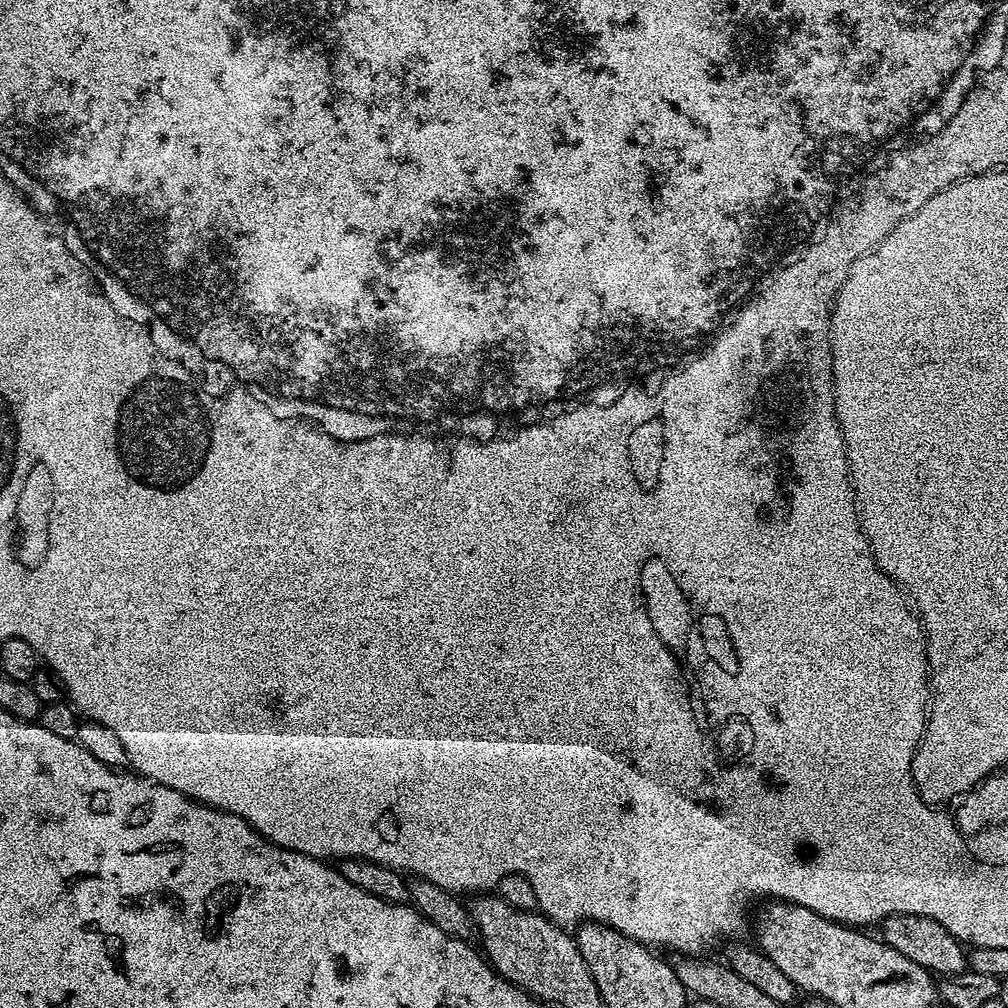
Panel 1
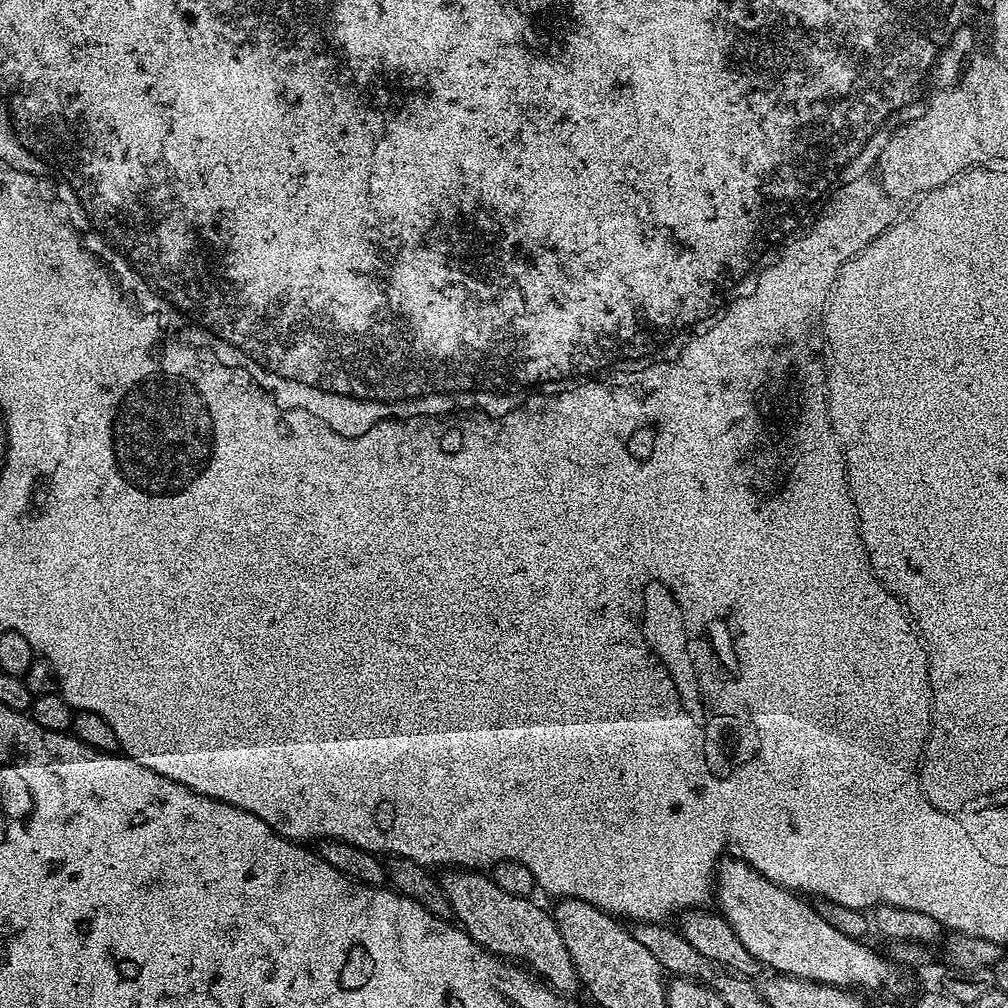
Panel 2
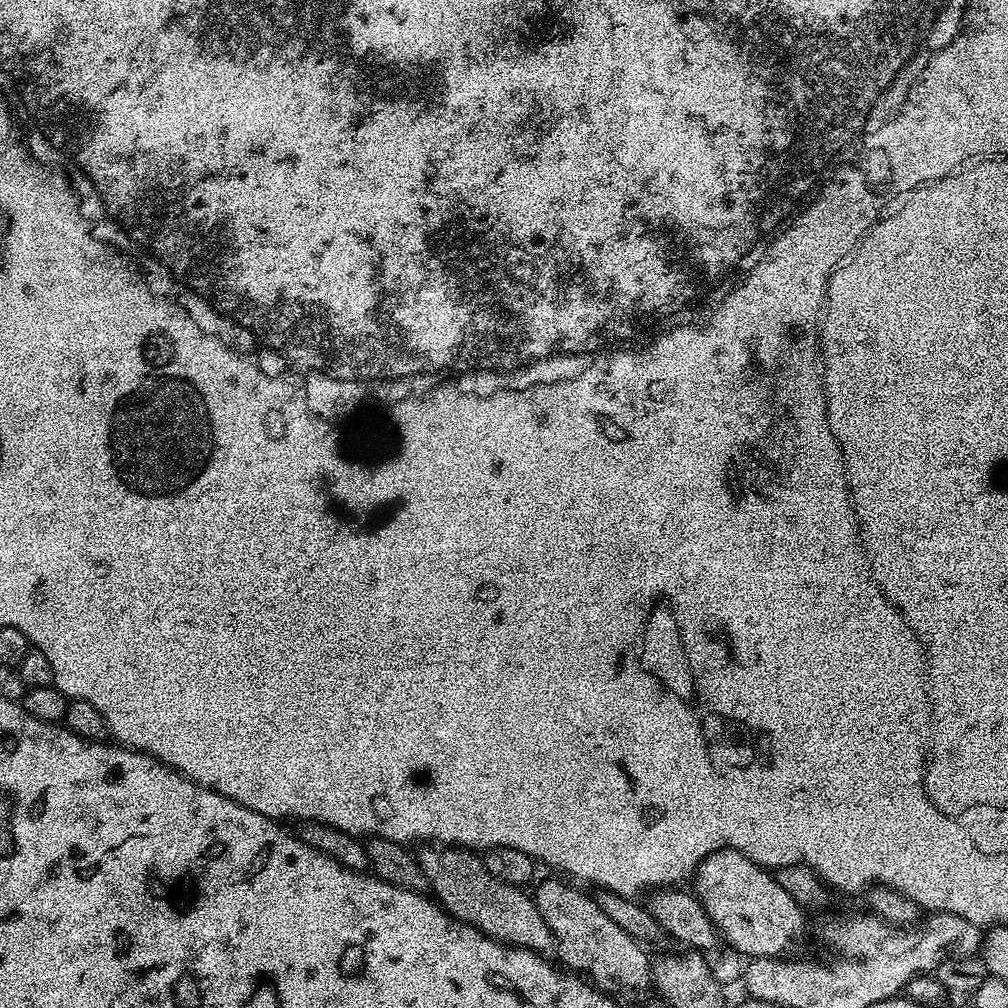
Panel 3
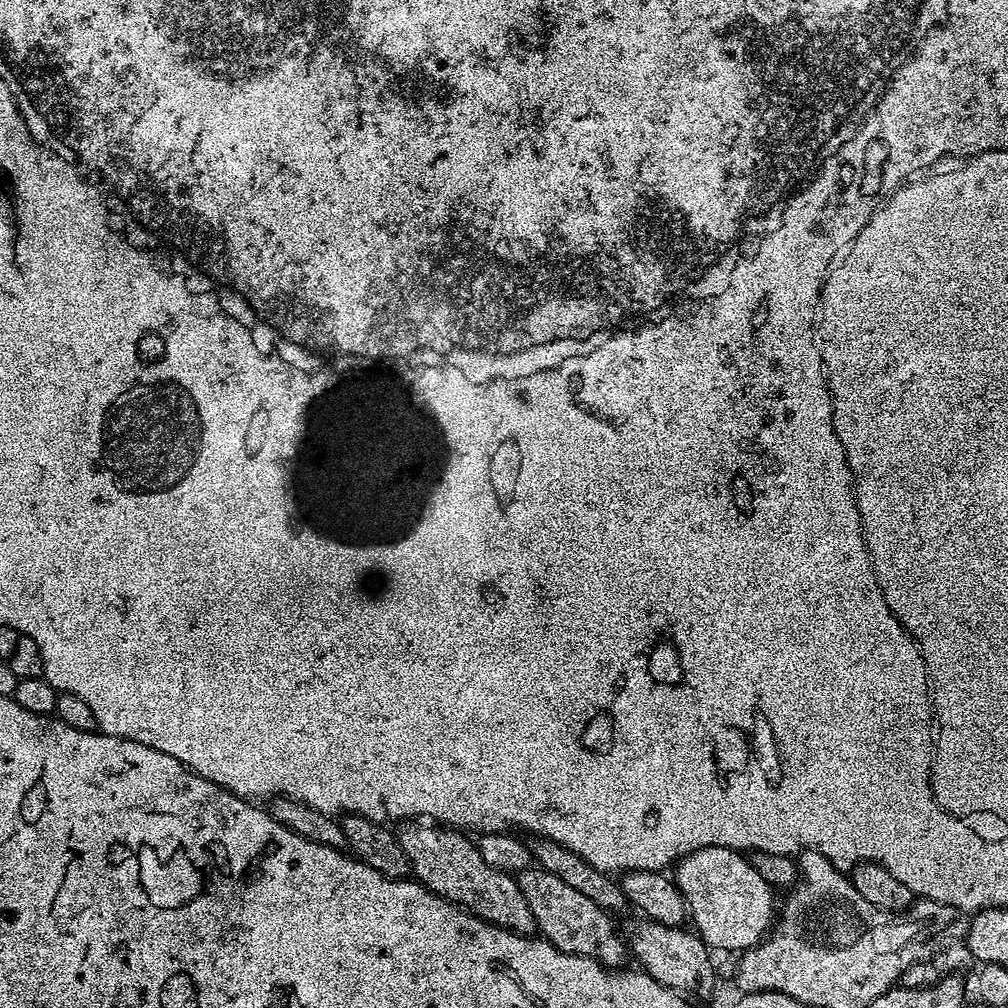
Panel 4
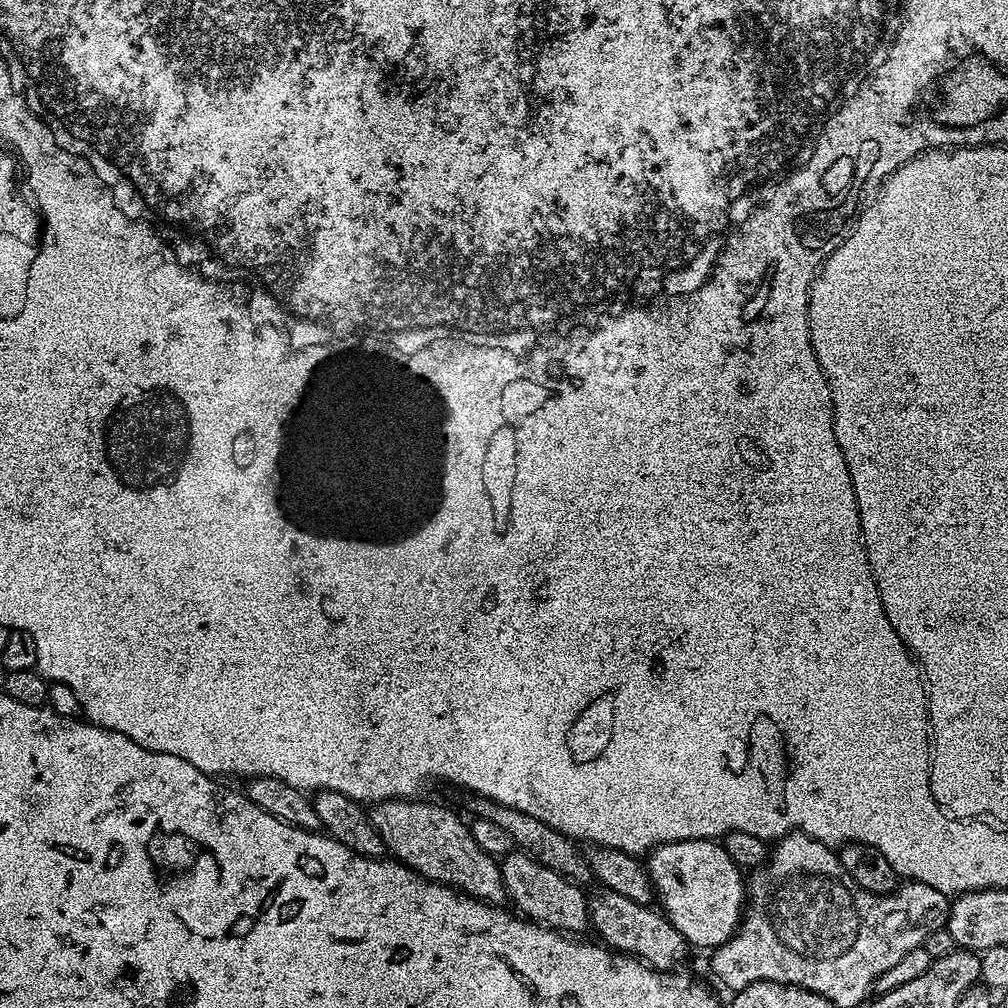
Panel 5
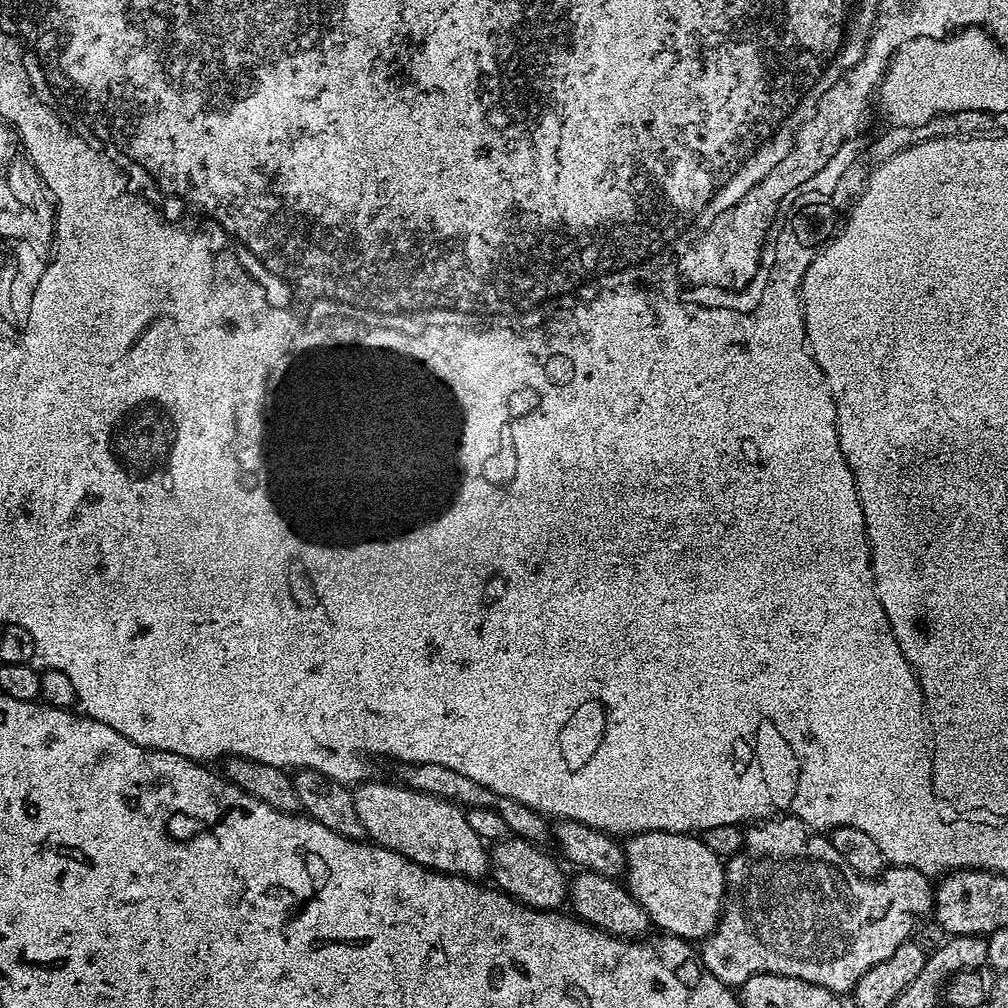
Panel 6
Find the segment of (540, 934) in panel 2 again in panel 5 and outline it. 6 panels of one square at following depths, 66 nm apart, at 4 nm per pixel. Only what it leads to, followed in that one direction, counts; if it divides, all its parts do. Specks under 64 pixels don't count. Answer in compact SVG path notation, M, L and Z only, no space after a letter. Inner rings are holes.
M424 798L381 800L370 812L372 825L382 834L385 849L399 863L407 864L419 876L455 888L486 904L503 905L504 883L497 857L480 848L467 823L460 821L448 808L427 804Z

